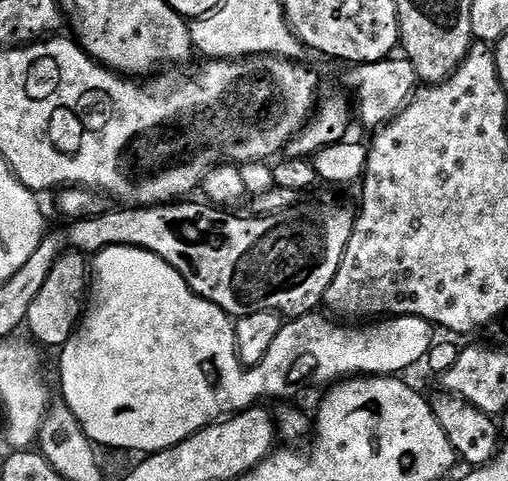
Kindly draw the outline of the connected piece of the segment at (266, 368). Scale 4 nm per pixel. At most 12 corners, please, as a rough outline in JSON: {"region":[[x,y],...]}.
{"region":[[103,248],[60,388],[151,454],[421,363],[433,325],[289,319],[255,368],[158,254]]}

